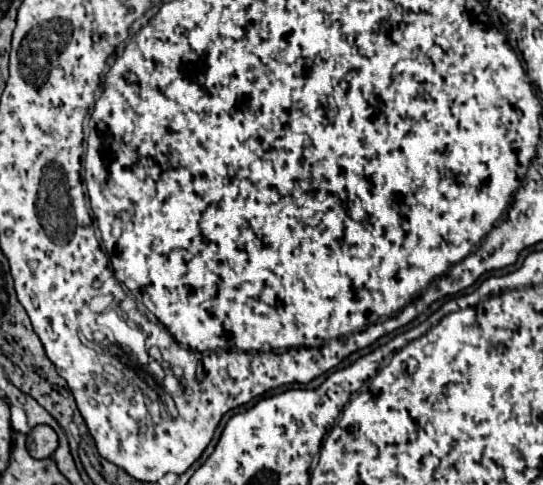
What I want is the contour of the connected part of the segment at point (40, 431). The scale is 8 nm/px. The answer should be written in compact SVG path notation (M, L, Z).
M35 426L27 434L27 450L33 458L49 458L57 448L57 434L51 426Z

